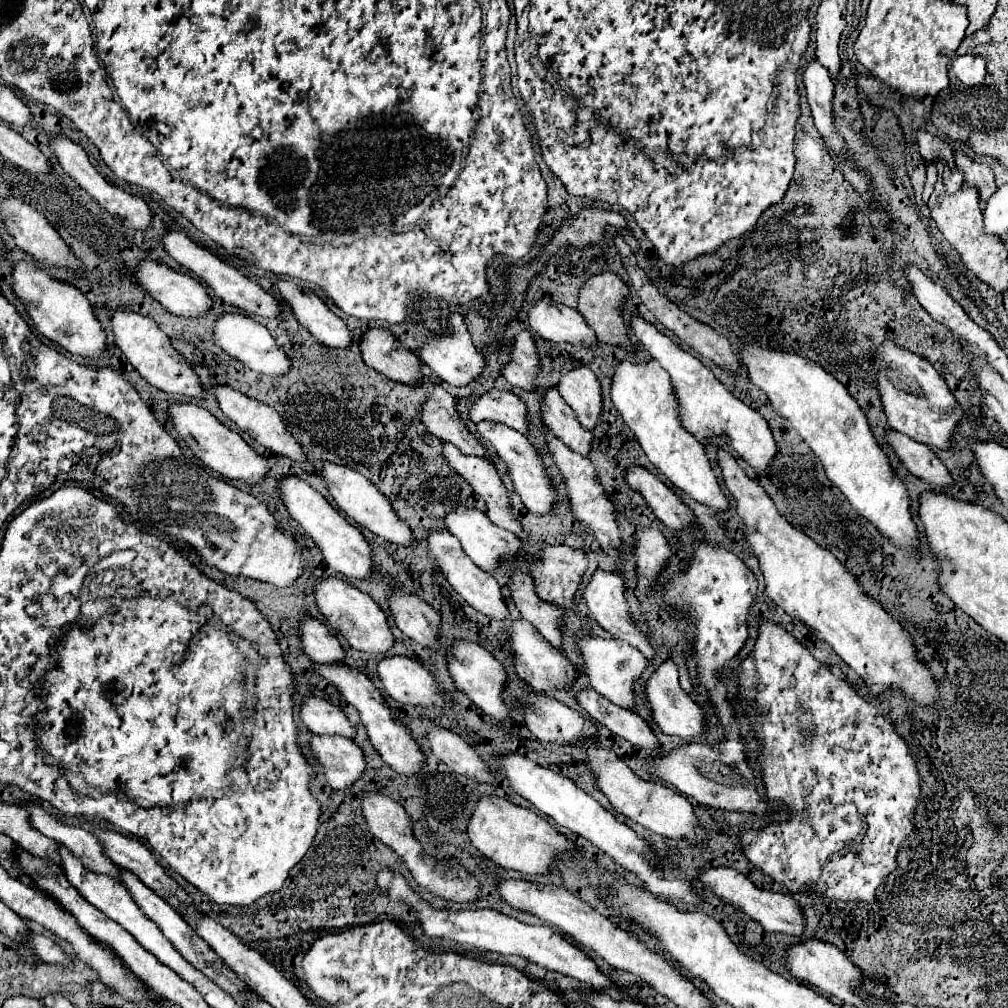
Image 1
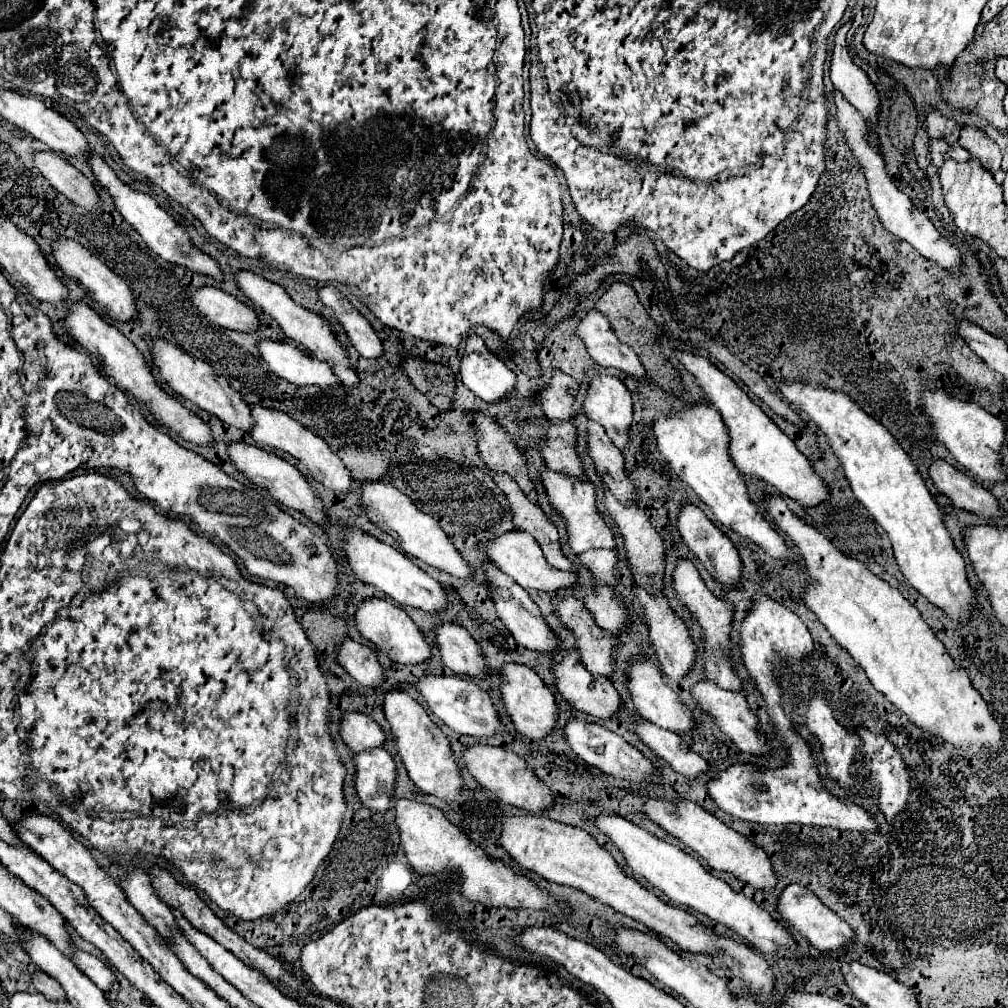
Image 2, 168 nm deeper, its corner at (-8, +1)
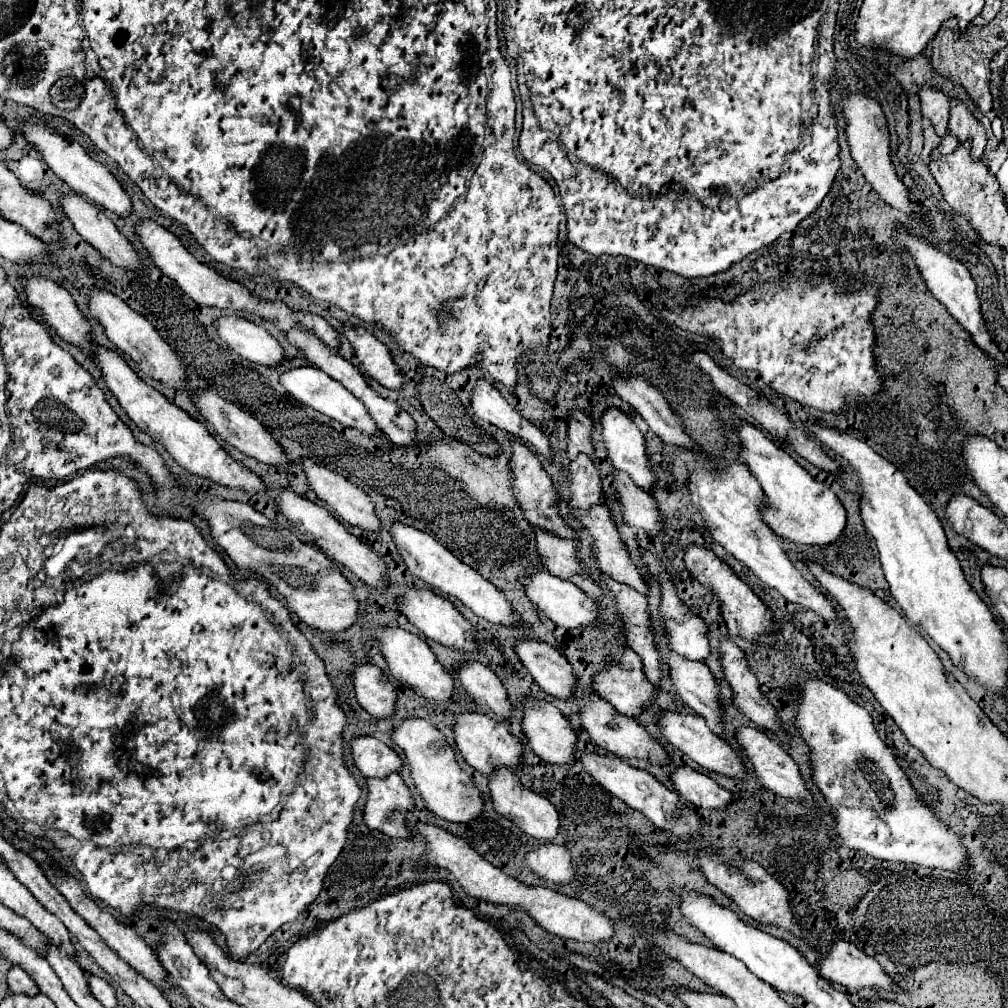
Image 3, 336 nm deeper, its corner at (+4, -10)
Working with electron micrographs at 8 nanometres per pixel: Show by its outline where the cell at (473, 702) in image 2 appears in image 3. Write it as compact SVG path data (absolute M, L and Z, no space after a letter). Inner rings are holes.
M458 714L456 722L452 726L454 734L456 734L456 746L462 754L462 758L480 774L490 776L496 768L508 768L516 774L516 770L522 766L522 754L524 754L524 746L522 742L512 736L508 732L508 728L502 722L496 722L490 716L482 716L482 714Z

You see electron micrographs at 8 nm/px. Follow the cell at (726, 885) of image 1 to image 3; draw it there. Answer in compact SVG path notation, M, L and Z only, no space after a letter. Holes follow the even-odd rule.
M844 940L834 942L826 960L818 964L818 970L826 980L846 988L874 988L892 994L904 990L884 972L876 958L866 956L860 948L856 948L856 944Z

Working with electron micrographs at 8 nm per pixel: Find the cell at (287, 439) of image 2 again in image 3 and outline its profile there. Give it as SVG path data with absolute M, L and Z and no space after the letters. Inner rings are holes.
M310 458L302 460L302 468L318 498L324 500L344 522L374 534L380 532L382 526L374 512L374 502L364 490L350 484L342 474L330 472L326 466L320 466Z

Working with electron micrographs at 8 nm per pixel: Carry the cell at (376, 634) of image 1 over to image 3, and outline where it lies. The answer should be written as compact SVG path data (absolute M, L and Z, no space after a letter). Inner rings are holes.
M378 628L378 646L380 646L382 656L388 662L390 674L400 684L412 688L418 696L434 700L434 702L446 702L454 696L452 674L438 662L430 646L420 636L406 632L402 628Z

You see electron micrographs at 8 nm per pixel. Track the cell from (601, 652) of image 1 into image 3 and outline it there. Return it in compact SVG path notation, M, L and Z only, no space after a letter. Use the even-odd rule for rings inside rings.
M664 712L658 720L660 730L664 732L666 740L670 744L674 744L676 748L680 748L684 754L688 754L694 762L698 762L704 770L734 778L734 780L746 780L746 766L742 764L740 756L732 750L732 746L728 742L724 742L722 738L718 738L716 734L710 732L710 728L706 726L706 720L700 718L698 714L690 716L690 714L676 714L676 712Z

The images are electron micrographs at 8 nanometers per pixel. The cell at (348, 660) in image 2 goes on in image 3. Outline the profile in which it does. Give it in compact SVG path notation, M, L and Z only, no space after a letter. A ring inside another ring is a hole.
M372 664L358 666L354 672L354 690L358 704L374 718L394 718L396 712L396 688L388 676Z

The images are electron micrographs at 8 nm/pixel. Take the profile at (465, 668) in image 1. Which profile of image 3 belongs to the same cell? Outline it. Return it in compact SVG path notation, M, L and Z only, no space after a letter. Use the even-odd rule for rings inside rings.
M526 698L524 700L524 722L522 722L522 730L526 732L532 750L546 762L550 764L566 764L566 766L574 766L576 762L576 742L578 742L578 734L574 730L574 726L564 718L564 714L550 702L538 702L534 698Z

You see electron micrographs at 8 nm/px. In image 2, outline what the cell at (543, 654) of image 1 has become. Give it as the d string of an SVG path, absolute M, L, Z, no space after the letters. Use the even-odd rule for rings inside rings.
M566 651L562 659L554 657L554 667L552 667L552 677L554 677L554 685L556 689L560 691L560 695L572 705L576 707L578 711L584 711L588 715L594 715L594 717L600 717L600 719L608 719L612 717L618 707L620 707L620 695L618 691L610 685L610 681L602 675L594 675L578 661L576 657L576 651Z

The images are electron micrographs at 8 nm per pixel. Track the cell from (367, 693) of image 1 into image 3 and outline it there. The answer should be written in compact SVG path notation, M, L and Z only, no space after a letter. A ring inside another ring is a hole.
M410 718L410 720L404 720L398 728L394 728L392 740L408 756L412 778L430 812L434 812L436 816L448 822L462 822L462 824L472 822L482 814L484 810L482 792L476 788L474 780L458 766L452 746L436 726L432 726L428 720Z

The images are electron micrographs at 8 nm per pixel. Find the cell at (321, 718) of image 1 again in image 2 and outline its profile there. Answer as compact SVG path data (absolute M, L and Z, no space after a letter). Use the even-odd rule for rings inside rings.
M346 711L342 715L340 737L354 753L374 749L384 743L382 727L376 721L372 721L368 715L356 711Z

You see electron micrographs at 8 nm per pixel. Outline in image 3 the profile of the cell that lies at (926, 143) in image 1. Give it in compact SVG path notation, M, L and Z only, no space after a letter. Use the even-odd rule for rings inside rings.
M924 84L920 90L920 104L922 104L922 114L936 128L936 134L944 136L948 130L950 98L942 90L936 90L934 86Z

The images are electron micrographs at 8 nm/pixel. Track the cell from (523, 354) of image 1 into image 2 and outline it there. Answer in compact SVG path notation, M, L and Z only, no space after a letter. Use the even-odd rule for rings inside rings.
M558 369L552 371L552 379L548 385L538 389L538 397L542 403L542 411L548 419L570 419L576 411L572 409L572 399L578 391L578 381Z

